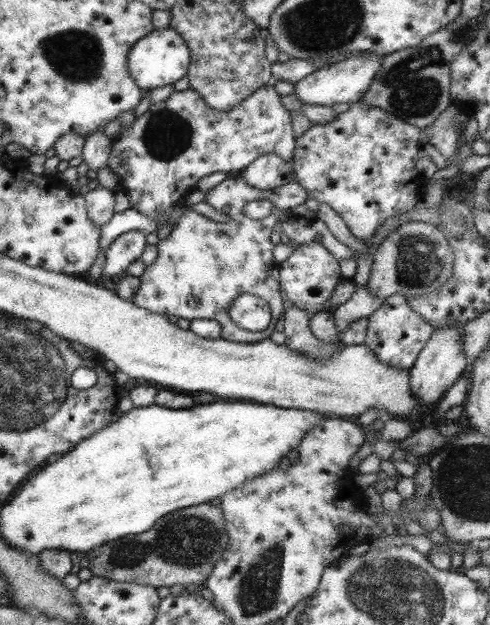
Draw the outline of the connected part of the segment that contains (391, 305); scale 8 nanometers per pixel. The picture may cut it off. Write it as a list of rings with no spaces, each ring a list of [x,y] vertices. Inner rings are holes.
[[[393,294],[367,318],[367,332],[363,344],[377,356],[379,362],[385,362],[387,366],[393,366],[397,370],[411,370],[421,348],[433,336],[433,330],[435,328],[409,306],[405,296]]]

